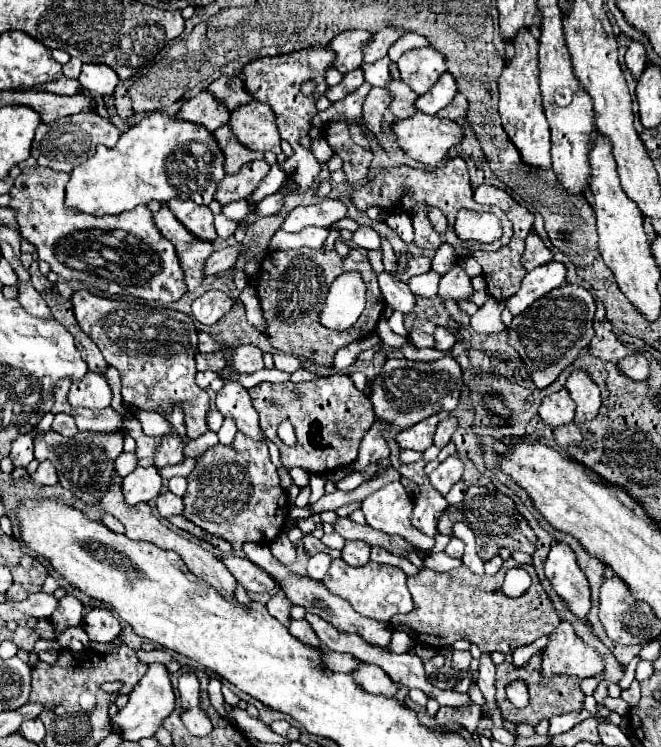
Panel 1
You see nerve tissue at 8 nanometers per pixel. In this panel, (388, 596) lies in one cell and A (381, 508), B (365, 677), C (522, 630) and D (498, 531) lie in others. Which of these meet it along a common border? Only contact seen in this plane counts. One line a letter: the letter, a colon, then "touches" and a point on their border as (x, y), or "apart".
A: apart
B: apart
C: touches (411, 598)
D: apart

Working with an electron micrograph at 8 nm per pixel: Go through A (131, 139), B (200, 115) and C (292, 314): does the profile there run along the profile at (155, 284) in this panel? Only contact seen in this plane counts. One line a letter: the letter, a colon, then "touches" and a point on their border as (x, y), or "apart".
A: touches (94, 214)
B: apart
C: apart

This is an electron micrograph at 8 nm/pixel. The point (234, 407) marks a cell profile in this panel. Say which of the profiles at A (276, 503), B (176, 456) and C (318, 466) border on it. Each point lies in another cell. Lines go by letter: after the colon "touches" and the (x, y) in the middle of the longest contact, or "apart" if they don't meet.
A: touches (250, 438)
B: apart
C: touches (257, 414)

